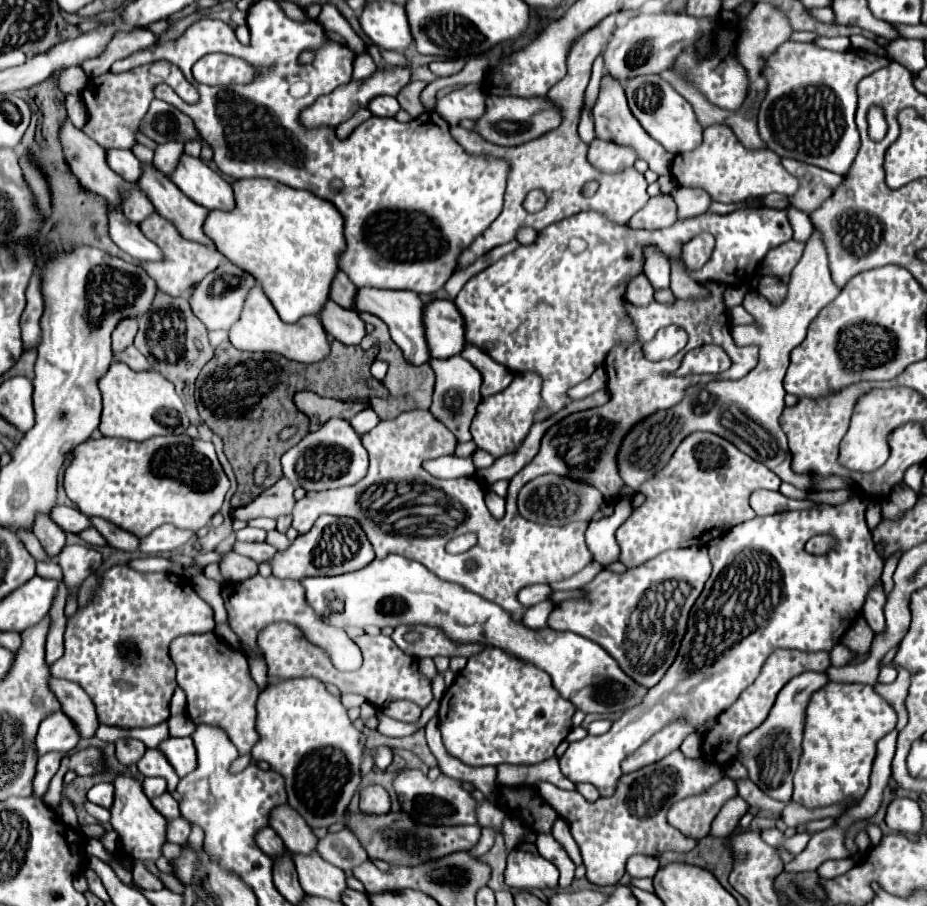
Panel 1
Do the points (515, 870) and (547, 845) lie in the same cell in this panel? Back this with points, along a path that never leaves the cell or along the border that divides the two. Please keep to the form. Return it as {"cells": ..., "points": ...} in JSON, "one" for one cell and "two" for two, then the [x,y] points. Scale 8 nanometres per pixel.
{"cells":"two","points":[[535,844],[538,848],[538,853],[540,855],[543,855],[548,861],[551,861],[558,868],[558,889]]}

